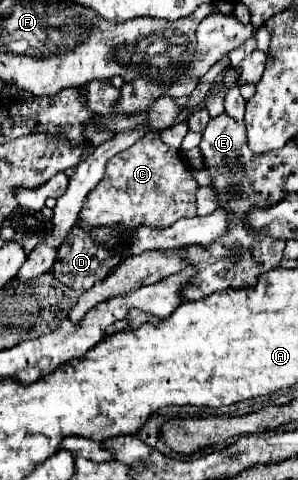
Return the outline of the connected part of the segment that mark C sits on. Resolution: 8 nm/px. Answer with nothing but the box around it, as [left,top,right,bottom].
[78,131,198,229]

